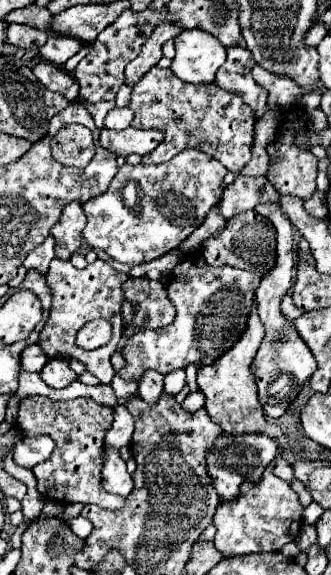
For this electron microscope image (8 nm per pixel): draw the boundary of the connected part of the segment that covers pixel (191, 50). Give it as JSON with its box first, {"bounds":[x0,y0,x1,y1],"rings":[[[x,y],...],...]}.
{"bounds":[170,30,226,82],"rings":[[[182,30],[174,38],[176,56],[170,70],[184,82],[214,82],[218,68],[226,60],[226,48],[216,36],[200,30]]]}

